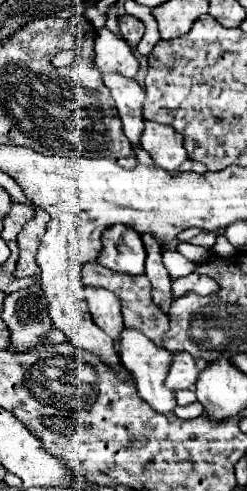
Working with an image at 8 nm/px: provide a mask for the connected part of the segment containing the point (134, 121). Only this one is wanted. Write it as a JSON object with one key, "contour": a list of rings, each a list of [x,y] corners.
{"contour":[[[105,74],[103,76],[105,86],[111,90],[111,96],[115,100],[119,118],[123,122],[125,136],[129,138],[131,146],[139,146],[139,136],[143,132],[143,100],[145,92],[143,88],[119,74]]]}

